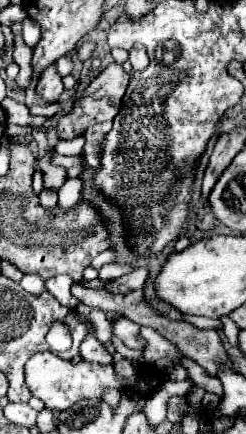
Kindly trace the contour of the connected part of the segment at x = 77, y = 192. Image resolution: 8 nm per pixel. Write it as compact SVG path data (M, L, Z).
M69 178L61 188L59 188L59 206L61 208L71 208L79 202L83 192L83 180L81 178Z

